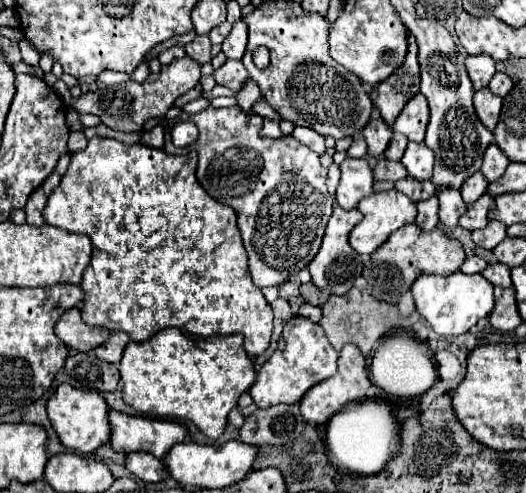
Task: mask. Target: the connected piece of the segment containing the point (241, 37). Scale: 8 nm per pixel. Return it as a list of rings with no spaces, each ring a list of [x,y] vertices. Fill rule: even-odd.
[[[237,20],[233,24],[233,30],[229,32],[229,36],[223,40],[221,48],[223,48],[223,54],[227,58],[241,60],[243,52],[245,52],[245,46],[247,46],[247,26],[245,26],[243,20]]]

